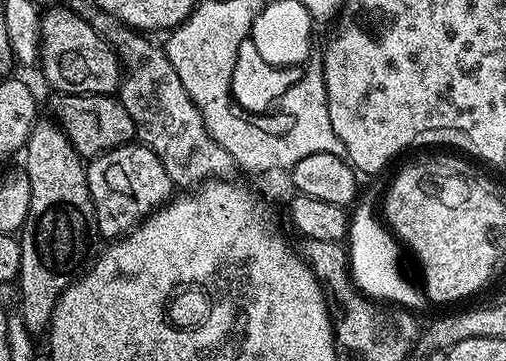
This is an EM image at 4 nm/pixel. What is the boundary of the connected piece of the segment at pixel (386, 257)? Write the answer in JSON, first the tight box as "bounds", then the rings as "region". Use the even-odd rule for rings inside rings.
{"bounds":[347,183,429,311],"region":[[[372,183],[361,190],[361,197],[350,213],[350,227],[347,233],[347,254],[350,259],[350,273],[355,285],[366,296],[399,308],[420,311],[429,306],[425,292],[414,282],[410,283],[402,273],[400,265],[401,246],[393,232],[383,225],[376,210],[376,201],[382,195],[382,187]],[[378,216],[378,218],[376,217]]]}

